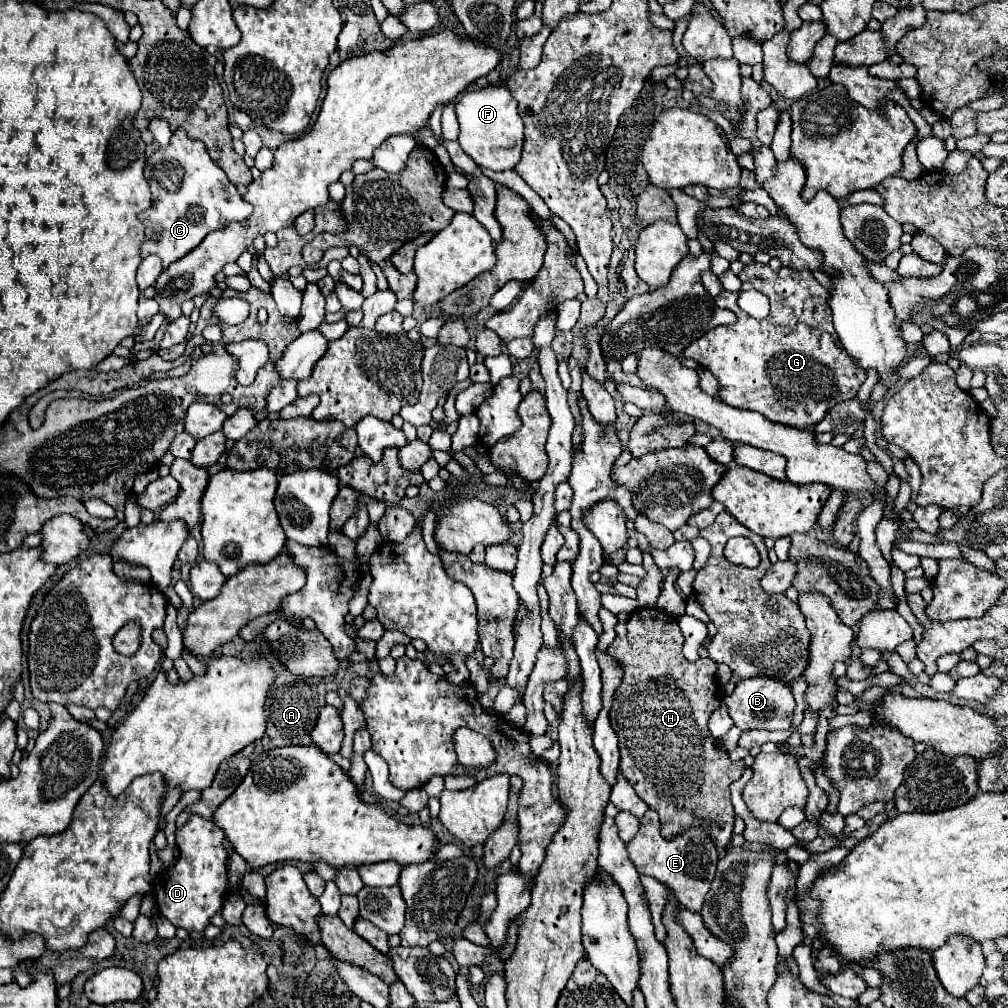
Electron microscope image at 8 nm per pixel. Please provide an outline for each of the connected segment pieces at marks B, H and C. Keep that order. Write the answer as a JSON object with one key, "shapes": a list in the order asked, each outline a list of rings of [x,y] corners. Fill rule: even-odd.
{"shapes":[[[[767,676],[741,680],[731,696],[725,696],[723,702],[729,708],[729,714],[739,730],[789,730],[791,716],[795,708],[795,700],[791,694],[791,686],[781,680],[773,680]]],[[[637,608],[635,612],[629,614],[627,618],[627,636],[625,638],[615,638],[615,642],[607,648],[607,654],[613,656],[617,660],[617,664],[621,664],[621,670],[623,670],[623,680],[619,684],[619,688],[615,690],[615,696],[613,696],[613,704],[611,704],[611,710],[609,710],[609,720],[611,720],[611,726],[619,738],[619,754],[621,754],[621,774],[631,782],[631,786],[635,788],[637,796],[651,808],[659,814],[661,818],[661,836],[665,840],[669,838],[675,838],[679,834],[683,834],[683,830],[689,828],[687,822],[683,820],[693,820],[691,826],[695,824],[705,824],[709,826],[709,832],[711,832],[711,840],[715,840],[715,846],[717,846],[717,852],[725,852],[727,844],[731,842],[731,836],[733,836],[733,820],[735,820],[735,814],[733,814],[733,806],[731,806],[731,798],[729,798],[729,786],[743,774],[745,770],[745,764],[743,762],[731,762],[729,756],[721,750],[715,748],[715,738],[711,736],[709,728],[707,728],[707,720],[711,716],[711,712],[715,708],[719,708],[721,700],[719,700],[719,690],[717,690],[717,682],[715,682],[715,670],[717,670],[717,662],[709,660],[709,658],[701,658],[697,662],[689,662],[683,652],[681,652],[681,644],[683,642],[683,634],[679,630],[679,624],[677,624],[677,618],[665,614],[663,610],[659,608]]],[[[183,128],[173,132],[169,146],[161,146],[149,156],[145,176],[151,186],[153,204],[147,212],[139,214],[145,226],[141,252],[145,256],[159,256],[163,268],[187,256],[209,232],[221,230],[229,222],[245,222],[253,212],[251,204],[241,198],[237,186],[231,184],[227,174],[211,160],[205,144],[189,138]]]]}

